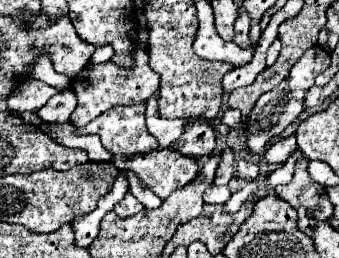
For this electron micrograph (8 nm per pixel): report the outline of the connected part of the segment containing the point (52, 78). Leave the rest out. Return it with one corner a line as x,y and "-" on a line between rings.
40,54
38,62
36,62
32,68
34,68
34,70
32,70
32,78
38,78
38,80
42,80
42,82
46,82
46,84
58,88
58,90
60,90
60,88
66,88
68,82
70,82
66,76
58,74
58,72
52,68
52,62
48,60
46,54

